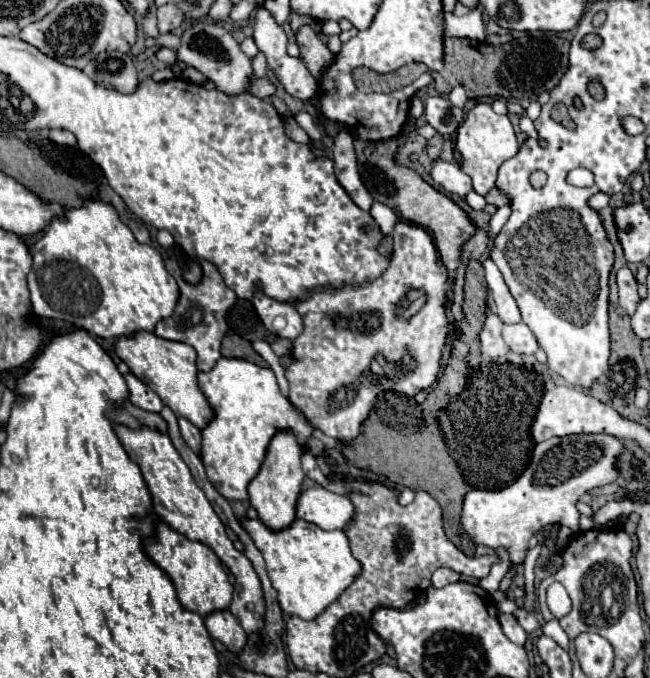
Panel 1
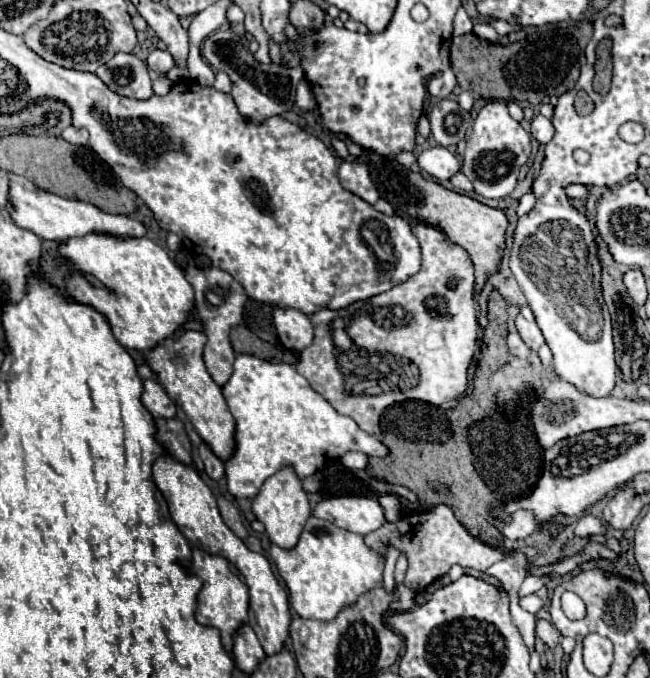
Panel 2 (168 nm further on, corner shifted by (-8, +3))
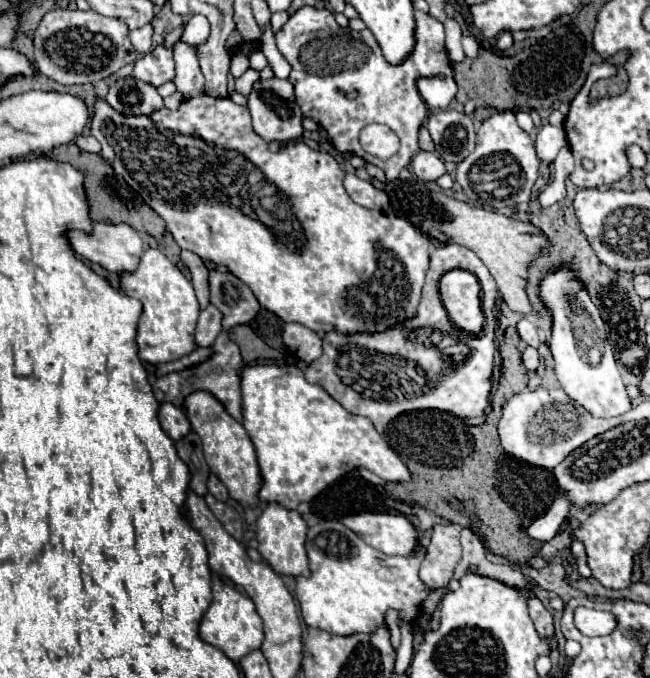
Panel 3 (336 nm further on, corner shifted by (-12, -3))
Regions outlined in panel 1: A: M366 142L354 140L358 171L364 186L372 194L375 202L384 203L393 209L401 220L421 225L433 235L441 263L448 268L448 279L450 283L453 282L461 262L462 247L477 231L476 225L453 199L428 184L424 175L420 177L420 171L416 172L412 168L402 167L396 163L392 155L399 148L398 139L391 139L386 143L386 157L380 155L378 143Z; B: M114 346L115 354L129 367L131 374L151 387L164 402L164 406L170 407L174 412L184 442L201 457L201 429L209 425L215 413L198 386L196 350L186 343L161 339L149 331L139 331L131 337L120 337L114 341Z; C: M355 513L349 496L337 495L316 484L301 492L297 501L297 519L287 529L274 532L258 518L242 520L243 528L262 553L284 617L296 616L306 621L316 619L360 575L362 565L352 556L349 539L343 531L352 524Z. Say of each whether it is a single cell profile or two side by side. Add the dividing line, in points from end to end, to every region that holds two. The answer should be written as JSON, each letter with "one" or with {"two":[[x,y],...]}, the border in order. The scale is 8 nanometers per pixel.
{"A":"one","B":{"two":[[177,418],[180,416],[187,418],[200,430]]},"C":{"two":[[297,519],[308,520],[325,530],[342,530]]}}

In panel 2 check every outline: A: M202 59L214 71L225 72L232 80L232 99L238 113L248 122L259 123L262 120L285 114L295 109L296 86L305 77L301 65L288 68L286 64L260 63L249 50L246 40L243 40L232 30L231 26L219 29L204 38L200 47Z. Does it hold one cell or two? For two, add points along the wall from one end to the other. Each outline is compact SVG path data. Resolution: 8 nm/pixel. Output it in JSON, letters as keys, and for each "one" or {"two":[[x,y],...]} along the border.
{"A":"one"}

